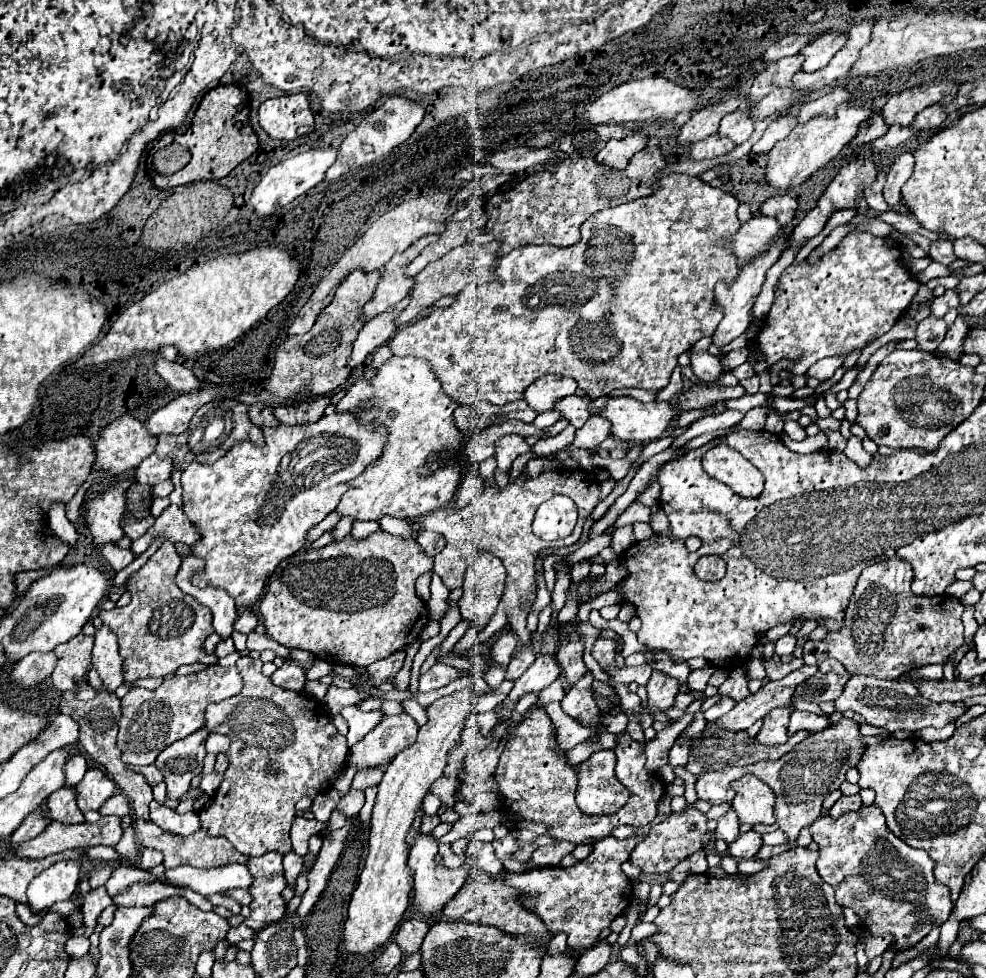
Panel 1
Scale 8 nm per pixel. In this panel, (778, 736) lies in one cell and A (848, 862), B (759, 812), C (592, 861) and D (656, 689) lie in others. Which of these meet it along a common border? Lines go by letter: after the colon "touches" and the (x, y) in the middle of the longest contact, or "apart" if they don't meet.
A: apart
B: apart
C: apart
D: apart

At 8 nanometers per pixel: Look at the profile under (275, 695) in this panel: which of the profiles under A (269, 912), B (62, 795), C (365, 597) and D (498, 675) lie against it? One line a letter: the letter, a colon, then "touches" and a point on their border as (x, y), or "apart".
A: touches (266, 852)
B: apart
C: apart
D: apart

